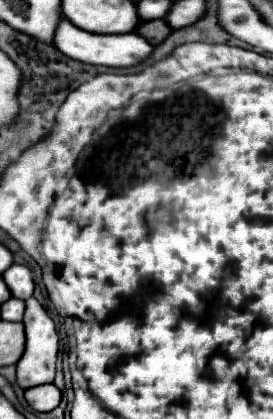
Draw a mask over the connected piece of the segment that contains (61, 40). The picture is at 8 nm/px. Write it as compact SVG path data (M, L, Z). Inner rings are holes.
M60 17L60 23L54 31L54 47L60 49L66 57L80 59L92 65L106 65L106 67L134 67L144 61L152 53L152 45L144 41L138 33L122 33L122 35L96 35L72 25L66 17Z

